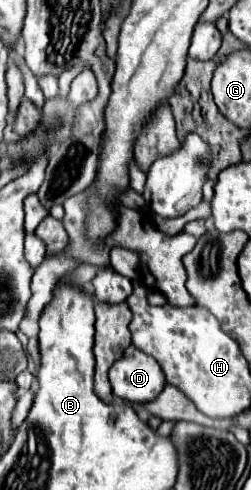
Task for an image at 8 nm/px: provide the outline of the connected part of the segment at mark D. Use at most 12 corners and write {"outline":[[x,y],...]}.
{"outline":[[133,344],[111,366],[113,394],[155,400],[165,388],[159,362]]}

